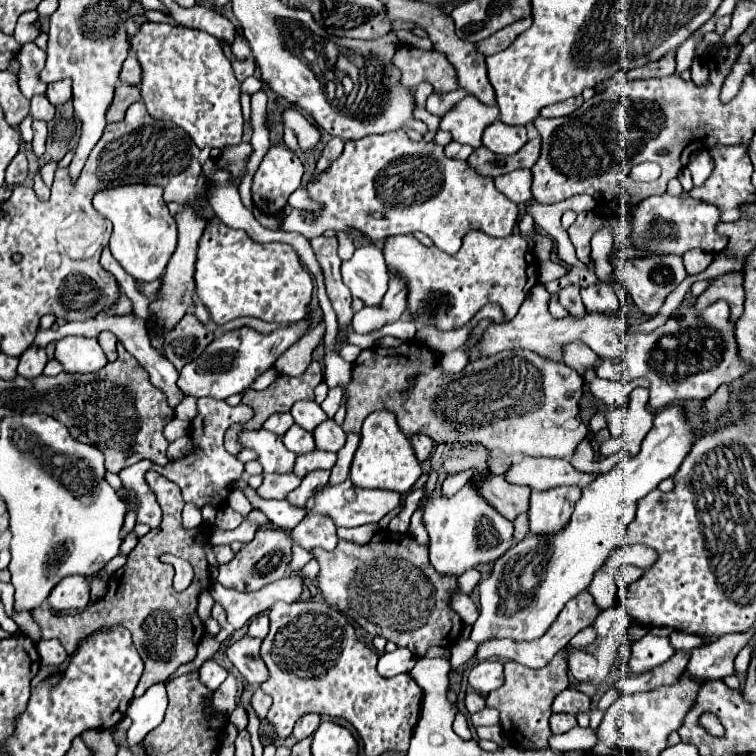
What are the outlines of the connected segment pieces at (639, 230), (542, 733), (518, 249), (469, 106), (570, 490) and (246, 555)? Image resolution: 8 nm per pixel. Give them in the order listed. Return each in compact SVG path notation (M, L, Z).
M686 192L678 196L660 194L660 196L648 196L642 200L642 204L634 212L632 222L632 236L630 238L618 238L616 248L628 248L628 244L634 244L636 248L646 248L650 252L668 252L668 254L684 254L692 248L700 248L710 254L718 254L726 248L728 236L716 232L716 224L720 224L720 208L704 202L686 198Z
M560 650L560 654L556 654L556 658L540 670L532 670L524 664L508 660L504 664L504 678L506 678L504 686L500 686L492 694L488 694L486 706L500 710L500 722L502 722L506 740L512 742L512 746L530 748L530 750L548 748L548 738L552 736L552 732L548 728L548 718L552 716L550 706L552 706L552 700L556 698L556 694L560 694L564 688L568 688L566 650Z
M472 232L466 234L456 254L446 254L436 246L424 246L412 234L392 236L386 238L384 256L388 268L402 274L410 286L408 312L418 318L418 326L436 326L438 330L462 328L488 302L500 304L506 320L512 320L526 294L538 284L536 258L528 240L520 234L492 238L484 232Z
M468 94L452 110L448 110L448 114L444 114L440 128L450 132L456 142L480 148L482 132L496 118L498 118L498 106L486 106L478 98Z
M558 486L530 494L530 532L552 534L562 530L580 498L580 486Z
M260 528L254 540L244 544L242 550L234 556L234 560L218 568L222 570L222 576L220 576L222 586L238 590L238 592L254 592L274 580L284 578L288 574L288 564L292 560L292 546L294 546L294 540L290 532L280 528Z

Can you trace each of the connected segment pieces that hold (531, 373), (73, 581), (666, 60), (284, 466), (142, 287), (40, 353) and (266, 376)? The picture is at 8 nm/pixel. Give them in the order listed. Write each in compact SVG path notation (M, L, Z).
M412 338L398 348L368 348L362 350L354 362L352 382L348 384L348 412L344 428L360 432L364 418L376 410L390 410L402 424L406 436L424 434L438 444L482 444L488 450L502 450L506 454L524 456L562 456L570 458L576 446L586 436L586 426L578 418L578 398L582 396L582 378L566 364L542 358L532 350L504 350L496 356L482 356L470 360L466 368L456 374L442 374L442 354L436 348Z
M68 576L64 582L58 582L52 594L48 596L48 604L56 612L66 610L84 610L90 602L90 582L84 576Z
M676 50L668 52L660 60L654 62L648 62L640 68L634 68L634 70L628 70L626 76L636 80L636 78L662 78L662 76L672 75L676 68Z
M260 428L256 432L242 432L239 434L239 442L244 444L244 448L254 448L258 452L258 462L264 466L264 472L292 472L294 470L294 460L296 454L290 452L284 444L282 438Z
M162 276L149 283L136 281L135 283L136 288L138 289L140 293L144 294L145 296L152 297L157 293L159 287L161 286L161 278Z
M32 344L22 356L20 356L20 366L18 366L18 374L24 378L36 378L42 374L44 366L48 362L46 350L38 348L36 344Z
M271 368L260 375L251 385L251 389L264 390L279 376L279 372L275 368Z

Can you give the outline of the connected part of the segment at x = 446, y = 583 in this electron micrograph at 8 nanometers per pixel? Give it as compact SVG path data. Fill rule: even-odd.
M380 528L372 538L374 540L370 544L340 540L332 552L322 548L312 550L314 558L320 562L318 588L322 596L330 602L330 606L354 618L372 636L384 636L398 646L406 646L416 658L422 658L430 646L454 646L460 638L460 630L464 628L462 618L450 608L452 594L458 592L456 576L436 572L428 560L428 546L418 544L408 532L398 534L388 528Z

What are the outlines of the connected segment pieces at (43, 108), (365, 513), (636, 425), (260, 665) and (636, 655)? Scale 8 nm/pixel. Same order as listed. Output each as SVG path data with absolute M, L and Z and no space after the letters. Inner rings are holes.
M40 94L40 96L32 98L32 110L30 110L30 114L32 114L32 118L44 120L44 122L50 122L54 118L54 106L46 98L46 94Z
M350 480L326 486L322 492L316 494L316 506L312 512L328 514L336 526L362 526L362 524L378 524L388 512L398 508L402 502L400 494L392 494L390 490L360 490Z
M634 388L630 392L628 416L624 420L624 438L626 438L626 450L632 456L638 452L636 442L642 442L652 428L652 414L646 410L648 396L650 392L646 388Z
M246 636L228 648L230 662L238 668L242 678L254 690L270 678L270 672L268 672L264 660L260 658L260 644L262 644L262 640Z
M646 634L640 642L636 642L632 646L630 668L632 668L634 674L642 674L644 670L652 670L652 668L664 664L674 652L676 650L670 644L670 638Z

